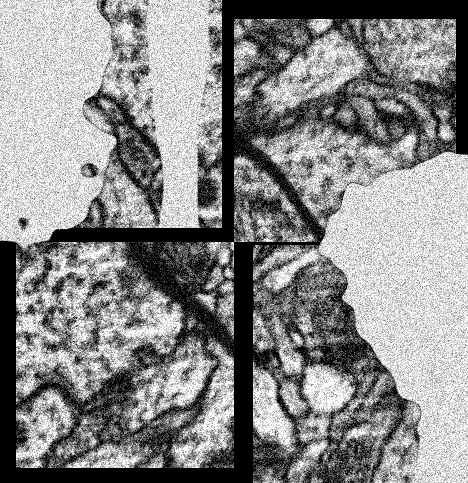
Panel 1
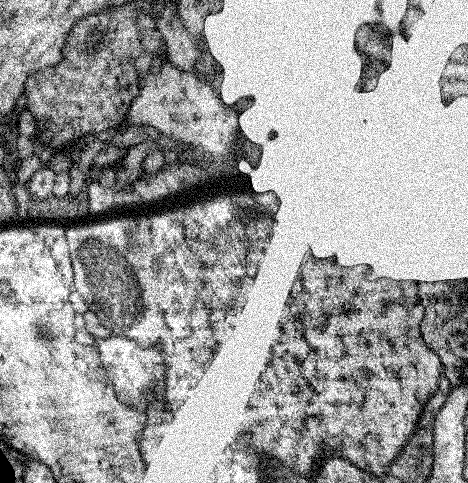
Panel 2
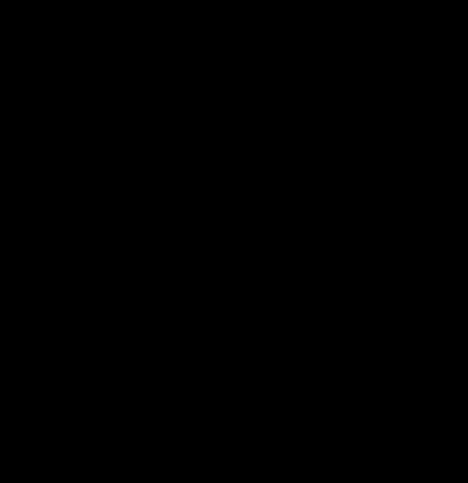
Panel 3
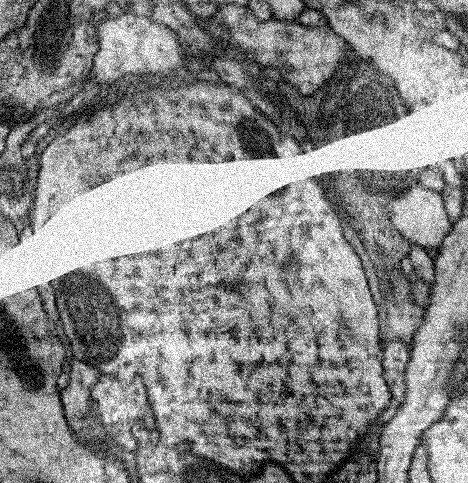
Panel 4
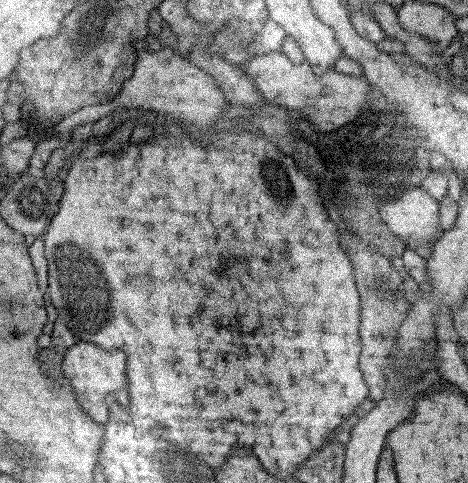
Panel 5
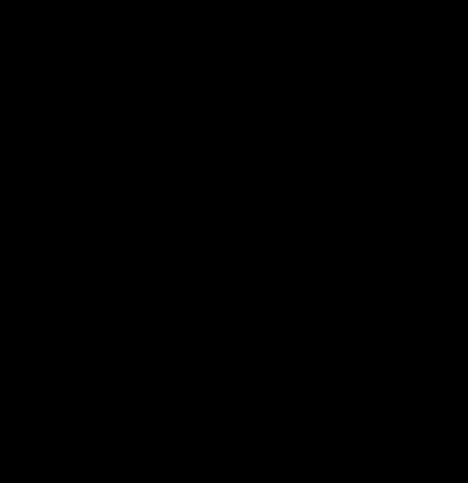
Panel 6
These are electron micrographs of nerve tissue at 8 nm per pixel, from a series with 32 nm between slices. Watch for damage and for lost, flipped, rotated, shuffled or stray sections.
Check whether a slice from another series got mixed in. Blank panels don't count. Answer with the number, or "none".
none

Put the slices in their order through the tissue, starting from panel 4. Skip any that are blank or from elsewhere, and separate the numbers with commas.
4, 5, 2, 1

